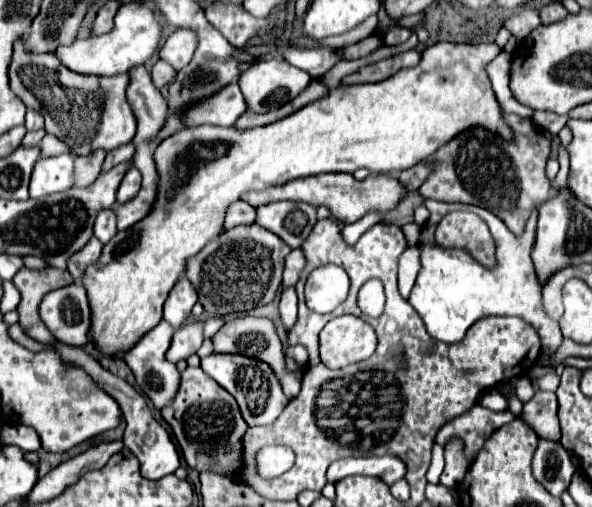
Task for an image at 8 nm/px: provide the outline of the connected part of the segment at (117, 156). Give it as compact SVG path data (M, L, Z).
M125 143L125 145L109 151L109 153L107 153L107 159L105 159L105 163L103 163L103 171L111 169L111 167L115 167L115 165L119 165L119 163L131 161L133 155L135 155L135 143Z

